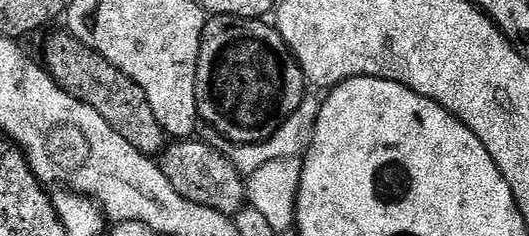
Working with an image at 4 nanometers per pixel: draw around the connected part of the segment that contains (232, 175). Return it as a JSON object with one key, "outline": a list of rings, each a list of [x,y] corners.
{"outline":[[[199,139],[175,140],[164,147],[161,167],[165,178],[169,178],[173,190],[177,190],[181,198],[234,218],[248,203],[245,177],[239,173],[237,166],[233,166],[233,162],[229,162],[229,158],[225,158],[225,154],[215,156],[217,149],[206,139]]]}

